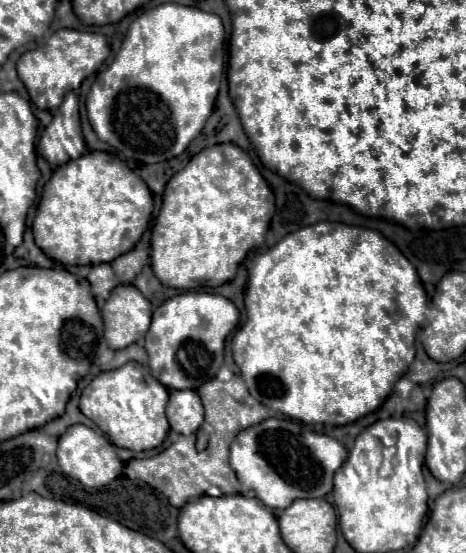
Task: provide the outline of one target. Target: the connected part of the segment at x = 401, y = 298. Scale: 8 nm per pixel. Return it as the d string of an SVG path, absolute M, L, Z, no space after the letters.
M318 222L318 224L300 228L288 236L284 236L268 252L254 256L244 304L246 304L248 320L232 338L232 356L234 356L236 366L242 372L242 378L246 382L252 398L256 398L264 406L268 406L276 412L282 412L294 420L300 420L304 424L344 426L344 424L350 424L358 418L374 412L388 398L388 394L392 392L398 378L402 378L406 374L408 366L414 360L414 338L420 328L420 322L424 320L424 310L428 306L428 298L426 298L424 286L416 274L416 268L380 232L370 230L370 228L340 224L340 222Z

